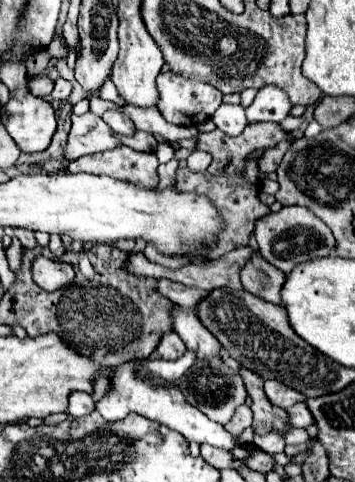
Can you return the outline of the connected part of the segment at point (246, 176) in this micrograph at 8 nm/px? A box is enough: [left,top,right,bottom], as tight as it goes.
[175,123,287,259]

